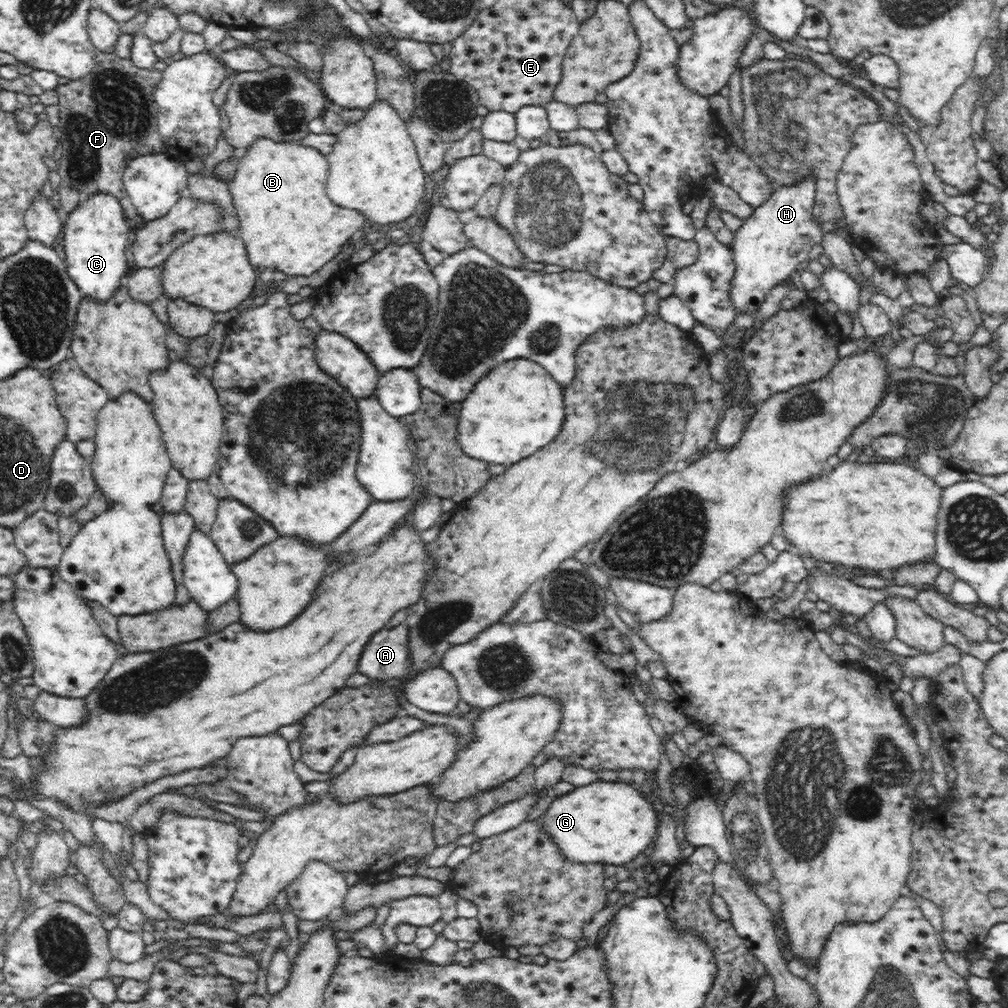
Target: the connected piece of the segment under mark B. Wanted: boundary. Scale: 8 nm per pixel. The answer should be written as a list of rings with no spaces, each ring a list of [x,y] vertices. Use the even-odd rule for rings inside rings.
[[[258,137],[248,147],[248,152],[238,160],[238,170],[227,183],[232,203],[240,221],[240,230],[233,231],[245,246],[249,261],[263,269],[278,269],[286,276],[310,276],[337,256],[368,220],[358,209],[342,208],[336,205],[326,192],[330,165],[328,160],[310,146],[290,141],[275,141],[270,137]]]

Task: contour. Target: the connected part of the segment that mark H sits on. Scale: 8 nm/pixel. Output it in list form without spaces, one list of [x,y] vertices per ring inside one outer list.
[[[808,176],[798,185],[781,187],[774,191],[764,204],[757,206],[754,212],[744,219],[744,224],[740,226],[740,229],[734,233],[732,256],[735,271],[731,280],[732,288],[729,289],[729,300],[732,301],[732,306],[738,317],[757,311],[777,284],[789,279],[790,275],[798,270],[799,265],[810,259],[820,248],[825,234],[820,229],[821,224],[816,223],[812,216],[815,190],[816,185],[812,176]]]

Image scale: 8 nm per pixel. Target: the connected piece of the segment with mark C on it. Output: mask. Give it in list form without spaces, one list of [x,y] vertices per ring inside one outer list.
[[[96,192],[84,196],[63,225],[61,242],[66,253],[68,274],[86,297],[93,300],[105,301],[117,288],[124,283],[131,265],[127,257],[127,248],[132,242],[128,237],[130,230],[126,224],[126,214],[118,197],[108,192]]]

